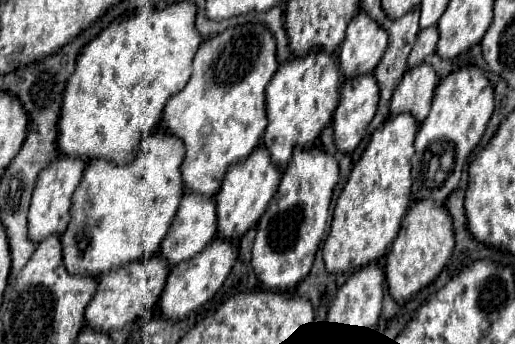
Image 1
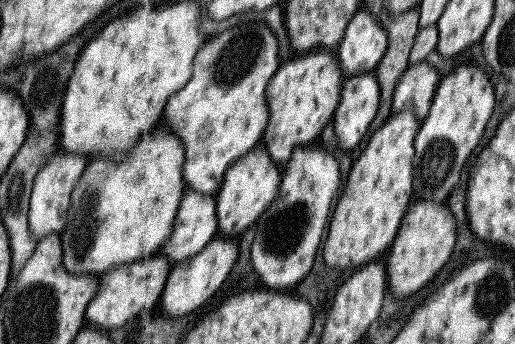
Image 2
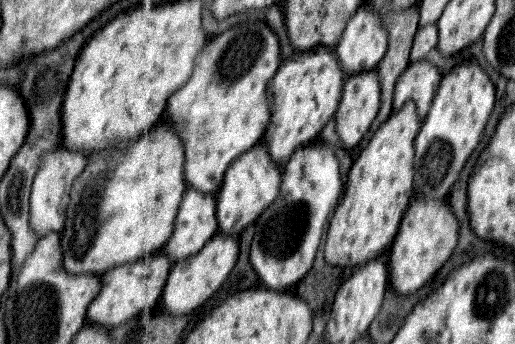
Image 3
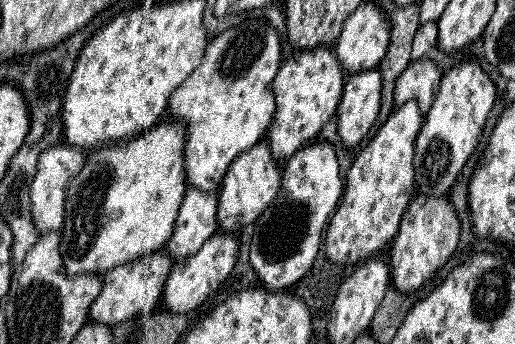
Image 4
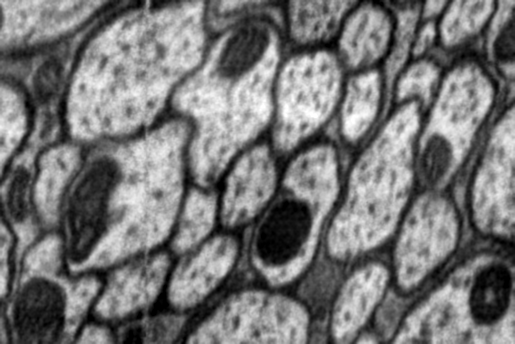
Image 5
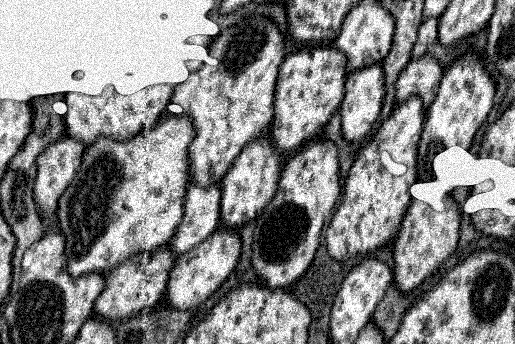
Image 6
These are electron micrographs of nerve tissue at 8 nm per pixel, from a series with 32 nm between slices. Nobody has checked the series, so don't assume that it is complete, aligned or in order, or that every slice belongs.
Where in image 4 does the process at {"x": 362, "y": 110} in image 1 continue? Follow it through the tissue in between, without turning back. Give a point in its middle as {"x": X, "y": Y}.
{"x": 357, "y": 113}

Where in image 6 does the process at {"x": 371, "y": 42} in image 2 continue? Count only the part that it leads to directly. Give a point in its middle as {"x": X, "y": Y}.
{"x": 368, "y": 32}

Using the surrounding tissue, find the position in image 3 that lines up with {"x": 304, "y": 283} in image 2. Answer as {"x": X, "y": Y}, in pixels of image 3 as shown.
{"x": 304, "y": 283}

